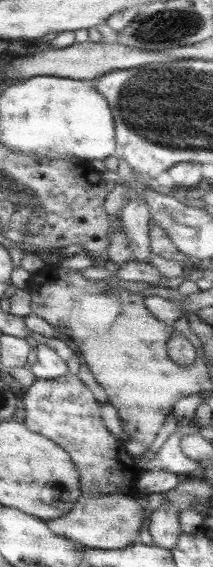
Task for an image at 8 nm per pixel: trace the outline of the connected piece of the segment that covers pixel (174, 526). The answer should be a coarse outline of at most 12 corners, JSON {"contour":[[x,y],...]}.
{"contour":[[163,500],[151,511],[153,546],[171,549],[180,532],[176,510]]}

